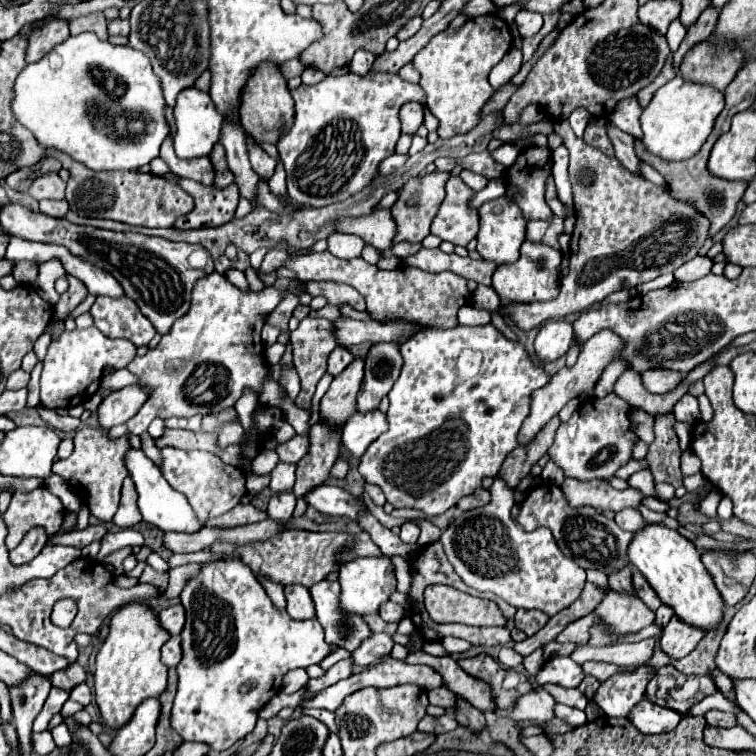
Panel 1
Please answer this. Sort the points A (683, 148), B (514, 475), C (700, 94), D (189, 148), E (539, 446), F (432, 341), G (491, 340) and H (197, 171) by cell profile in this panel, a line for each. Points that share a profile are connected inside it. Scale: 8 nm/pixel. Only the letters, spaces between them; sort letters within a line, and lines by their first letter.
A C
B E
D
F G
H

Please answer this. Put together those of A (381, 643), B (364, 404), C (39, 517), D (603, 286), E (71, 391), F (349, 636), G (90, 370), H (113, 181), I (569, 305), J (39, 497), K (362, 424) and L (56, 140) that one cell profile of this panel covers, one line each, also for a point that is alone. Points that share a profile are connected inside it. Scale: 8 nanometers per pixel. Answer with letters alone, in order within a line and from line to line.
A
B
C J
D I
E G
F
H
K
L

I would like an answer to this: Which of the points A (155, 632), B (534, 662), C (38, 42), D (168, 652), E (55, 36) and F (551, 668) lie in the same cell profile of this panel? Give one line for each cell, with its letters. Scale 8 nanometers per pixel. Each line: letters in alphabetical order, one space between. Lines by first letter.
A
B
C E
D
F

